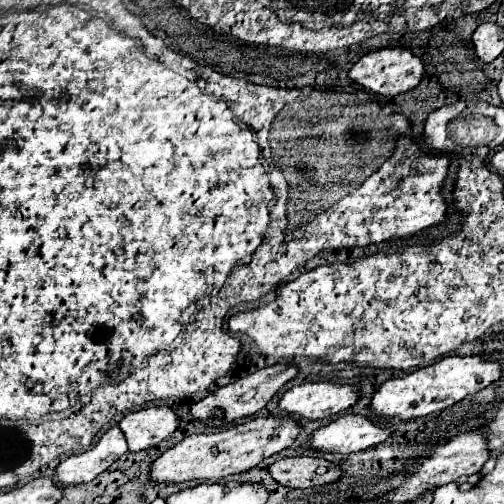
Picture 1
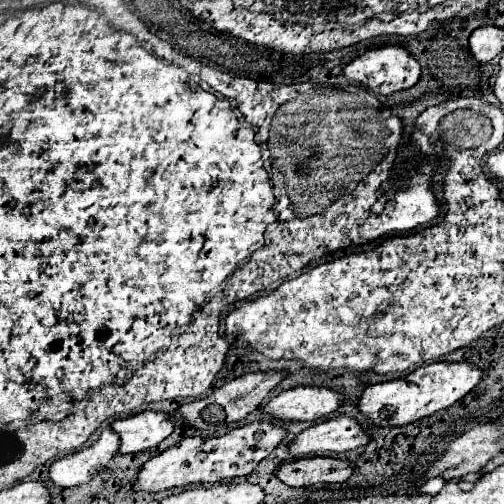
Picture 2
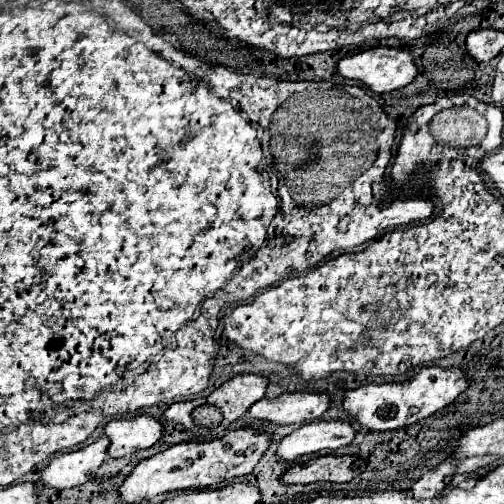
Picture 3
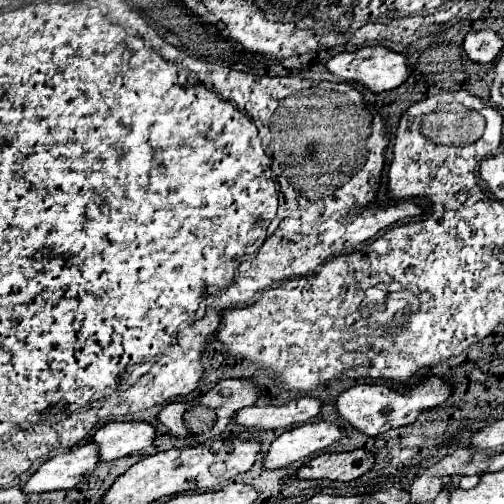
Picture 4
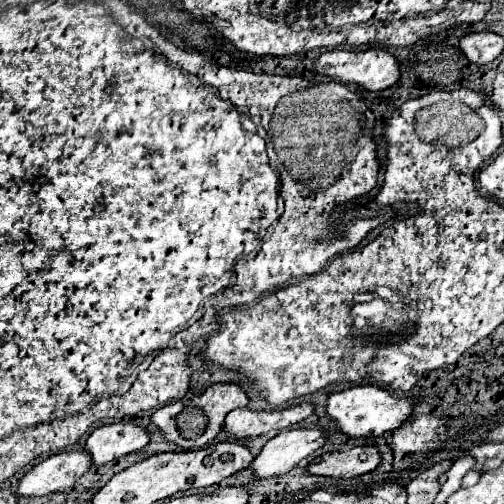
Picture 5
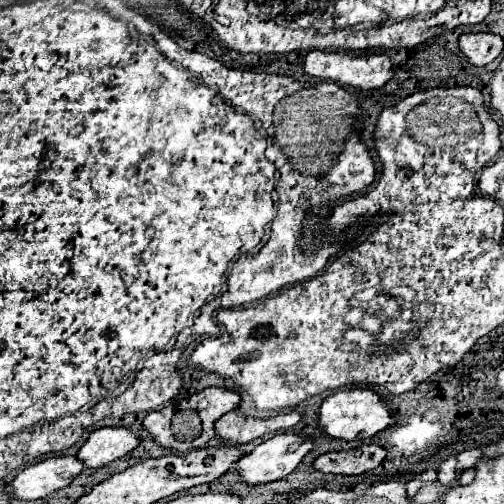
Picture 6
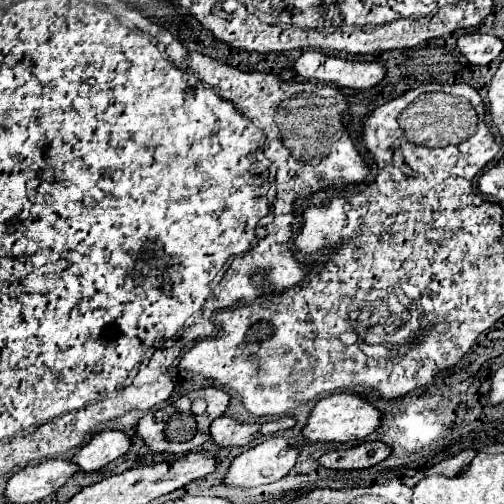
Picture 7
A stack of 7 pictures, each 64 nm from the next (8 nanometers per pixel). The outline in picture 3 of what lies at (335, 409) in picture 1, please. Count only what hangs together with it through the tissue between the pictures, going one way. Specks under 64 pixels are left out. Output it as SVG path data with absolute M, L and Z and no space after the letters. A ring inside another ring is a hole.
M296 390L284 392L276 398L262 398L248 410L248 416L268 420L274 424L304 424L320 418L328 408L328 394Z

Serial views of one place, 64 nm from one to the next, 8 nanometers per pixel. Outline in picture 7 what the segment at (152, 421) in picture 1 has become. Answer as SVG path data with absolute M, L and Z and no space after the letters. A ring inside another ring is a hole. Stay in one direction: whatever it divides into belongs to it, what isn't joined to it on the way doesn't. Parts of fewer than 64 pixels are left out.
M104 430L92 436L92 440L80 448L72 462L80 466L84 472L94 472L104 468L108 462L116 460L118 456L124 456L128 448L132 446L132 440L120 432L120 430Z

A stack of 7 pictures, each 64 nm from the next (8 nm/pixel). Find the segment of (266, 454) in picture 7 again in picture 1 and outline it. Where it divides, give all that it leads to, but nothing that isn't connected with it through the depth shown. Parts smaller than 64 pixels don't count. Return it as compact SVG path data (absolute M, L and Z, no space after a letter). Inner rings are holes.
M344 414L328 426L318 428L310 438L310 446L320 452L350 454L384 442L392 432L394 428L378 426L366 416Z

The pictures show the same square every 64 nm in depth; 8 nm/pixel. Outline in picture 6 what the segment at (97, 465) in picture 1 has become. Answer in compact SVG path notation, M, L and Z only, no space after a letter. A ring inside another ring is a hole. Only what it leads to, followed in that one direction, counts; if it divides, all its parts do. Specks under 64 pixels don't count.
M52 456L24 468L12 482L18 500L46 498L48 494L66 488L84 470L78 456Z

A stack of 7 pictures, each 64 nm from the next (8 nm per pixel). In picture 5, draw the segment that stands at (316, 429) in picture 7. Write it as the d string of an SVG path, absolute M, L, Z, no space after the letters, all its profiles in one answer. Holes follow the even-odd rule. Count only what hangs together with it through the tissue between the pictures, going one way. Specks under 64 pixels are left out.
M354 386L342 392L336 392L328 398L328 416L336 422L336 426L352 436L382 436L388 430L394 430L402 426L410 416L416 406L418 398L416 396L394 396L388 390L380 386Z

